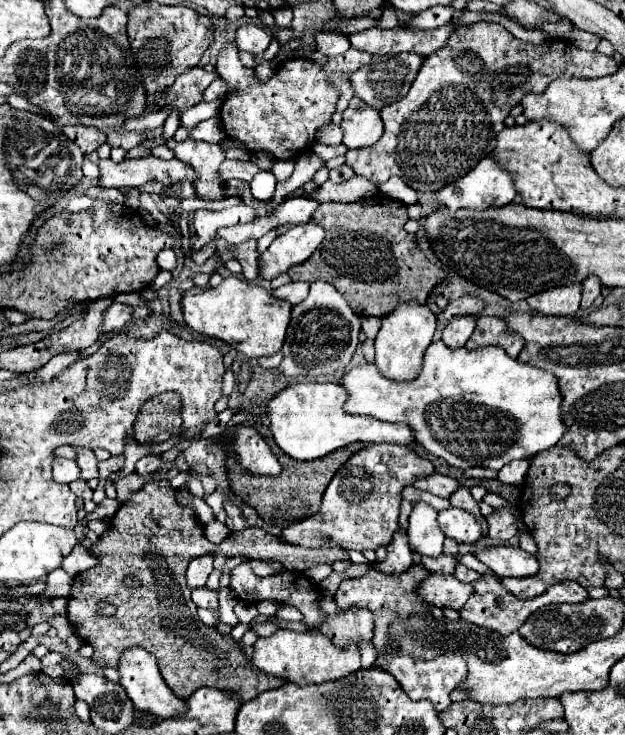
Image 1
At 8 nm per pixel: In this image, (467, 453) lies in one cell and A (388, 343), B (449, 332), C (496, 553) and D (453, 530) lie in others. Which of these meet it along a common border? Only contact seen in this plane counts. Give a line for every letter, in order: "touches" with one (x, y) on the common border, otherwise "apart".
A: touches (399, 379)
B: touches (450, 346)
C: apart
D: apart

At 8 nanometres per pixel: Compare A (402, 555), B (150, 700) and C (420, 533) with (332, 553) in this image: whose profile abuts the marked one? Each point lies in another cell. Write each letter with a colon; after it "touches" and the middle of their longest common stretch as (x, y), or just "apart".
A: apart
B: touches (157, 665)
C: apart

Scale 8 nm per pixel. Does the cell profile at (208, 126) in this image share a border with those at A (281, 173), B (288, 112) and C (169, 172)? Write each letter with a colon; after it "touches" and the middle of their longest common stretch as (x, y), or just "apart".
A: apart
B: touches (222, 127)
C: apart

